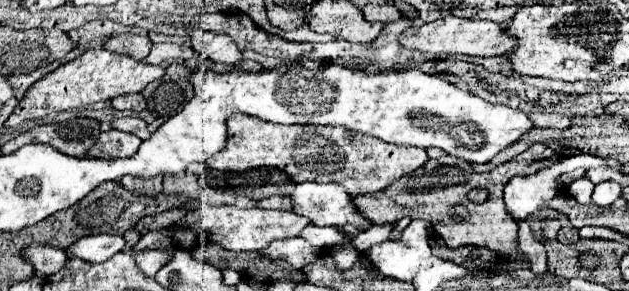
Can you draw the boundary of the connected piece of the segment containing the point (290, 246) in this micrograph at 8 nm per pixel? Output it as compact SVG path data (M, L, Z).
M295 237L287 241L275 241L271 243L271 247L265 247L261 253L271 259L285 259L295 269L303 269L307 263L311 263L311 259L315 259L319 249L309 245L303 237Z

